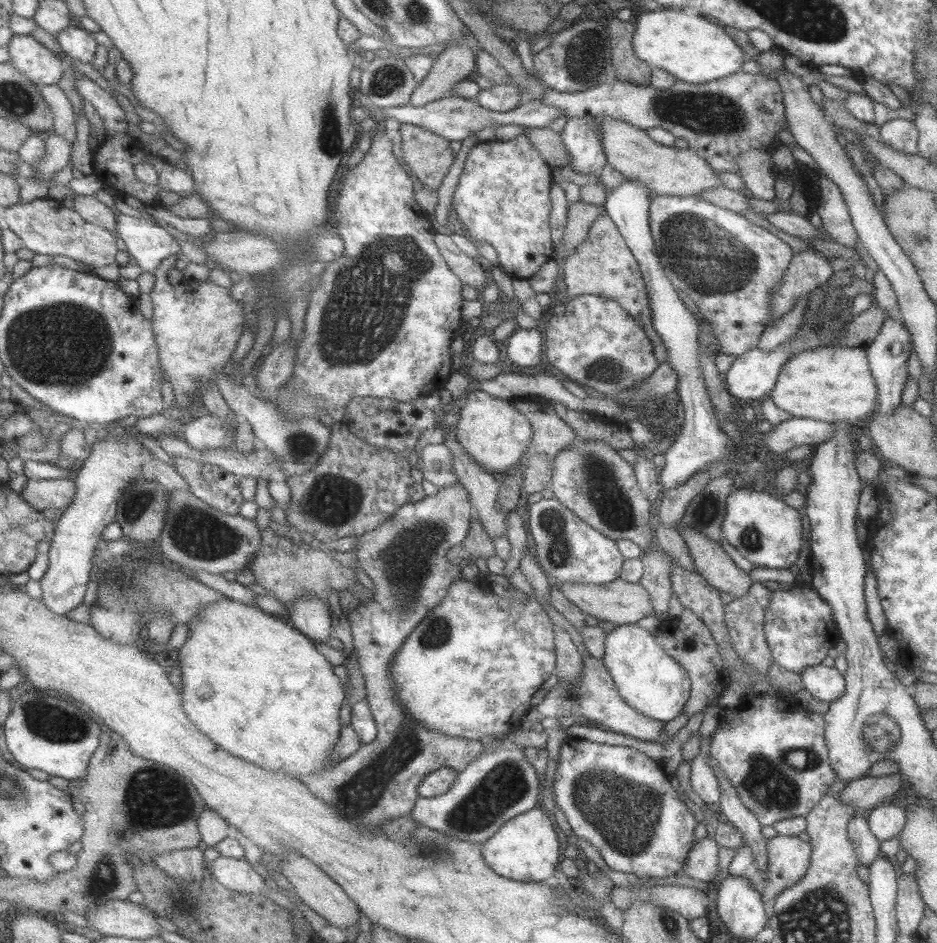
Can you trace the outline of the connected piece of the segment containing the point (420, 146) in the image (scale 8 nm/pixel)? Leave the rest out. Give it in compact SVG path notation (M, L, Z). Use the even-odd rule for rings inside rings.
M402 123L398 131L402 137L403 162L414 178L427 188L441 188L455 162L451 141L417 125Z

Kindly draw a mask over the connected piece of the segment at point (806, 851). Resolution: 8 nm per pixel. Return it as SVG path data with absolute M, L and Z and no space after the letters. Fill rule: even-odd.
M777 835L767 839L766 871L760 897L762 902L776 897L783 889L791 887L805 874L811 847L797 837Z

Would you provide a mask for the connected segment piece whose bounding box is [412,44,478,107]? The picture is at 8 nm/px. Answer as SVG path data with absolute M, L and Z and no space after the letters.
M466 44L446 47L434 62L432 71L418 83L412 94L412 103L420 107L447 96L458 82L477 73L477 57Z

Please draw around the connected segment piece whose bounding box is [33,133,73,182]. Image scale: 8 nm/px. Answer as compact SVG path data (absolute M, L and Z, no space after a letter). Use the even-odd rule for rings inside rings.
M55 133L49 136L46 145L48 152L46 157L33 166L34 170L36 170L34 178L51 182L57 176L57 172L61 172L63 168L67 168L67 164L70 164L73 144Z

